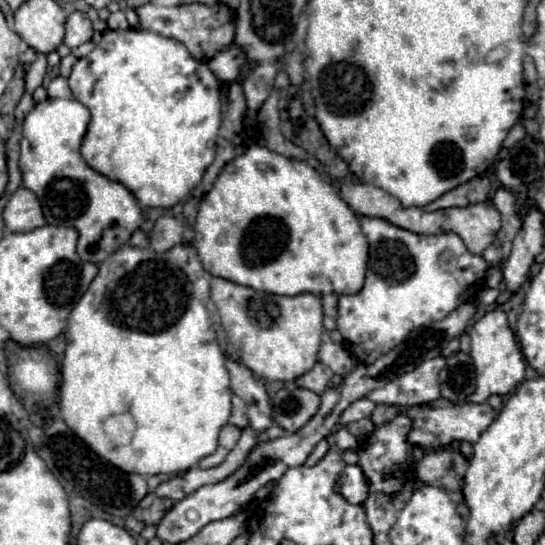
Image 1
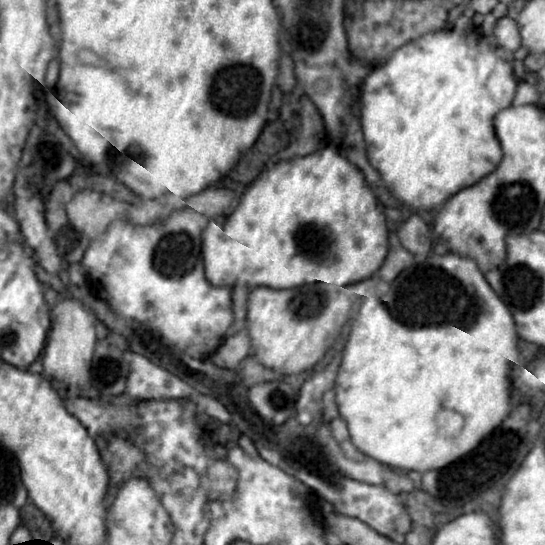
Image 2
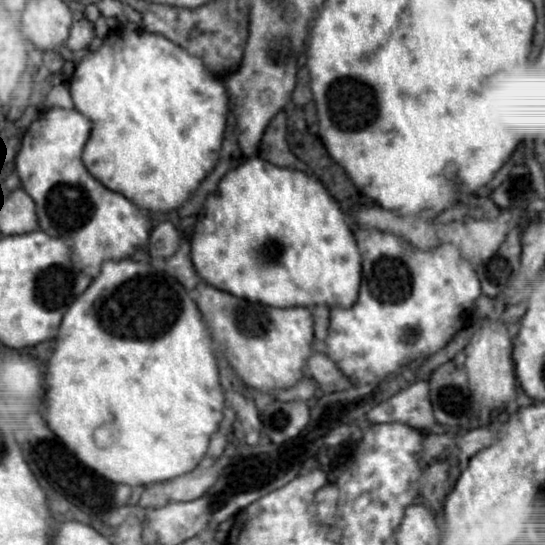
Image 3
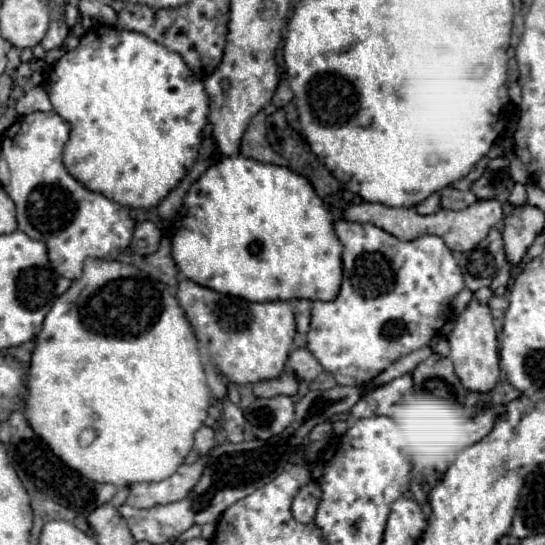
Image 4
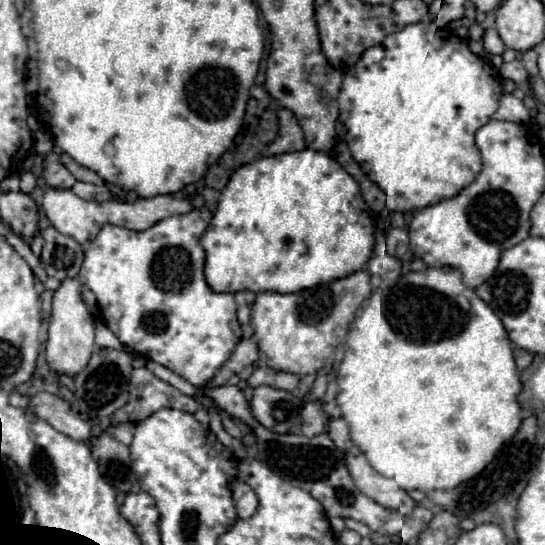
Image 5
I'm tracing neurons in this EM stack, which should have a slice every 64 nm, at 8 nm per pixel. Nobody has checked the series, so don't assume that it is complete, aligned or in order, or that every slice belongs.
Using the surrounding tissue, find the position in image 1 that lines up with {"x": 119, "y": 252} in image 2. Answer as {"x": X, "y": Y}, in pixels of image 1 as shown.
{"x": 448, "y": 258}

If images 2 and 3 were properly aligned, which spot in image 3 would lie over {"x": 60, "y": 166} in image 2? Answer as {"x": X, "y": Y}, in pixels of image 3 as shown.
{"x": 508, "y": 198}

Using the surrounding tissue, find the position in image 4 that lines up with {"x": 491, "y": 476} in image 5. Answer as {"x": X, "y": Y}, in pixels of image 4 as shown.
{"x": 53, "y": 470}

